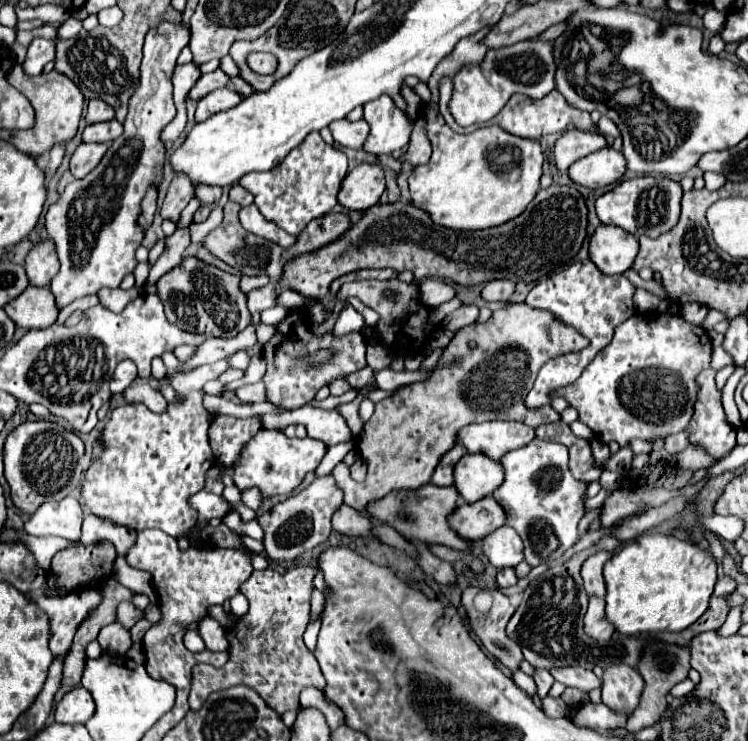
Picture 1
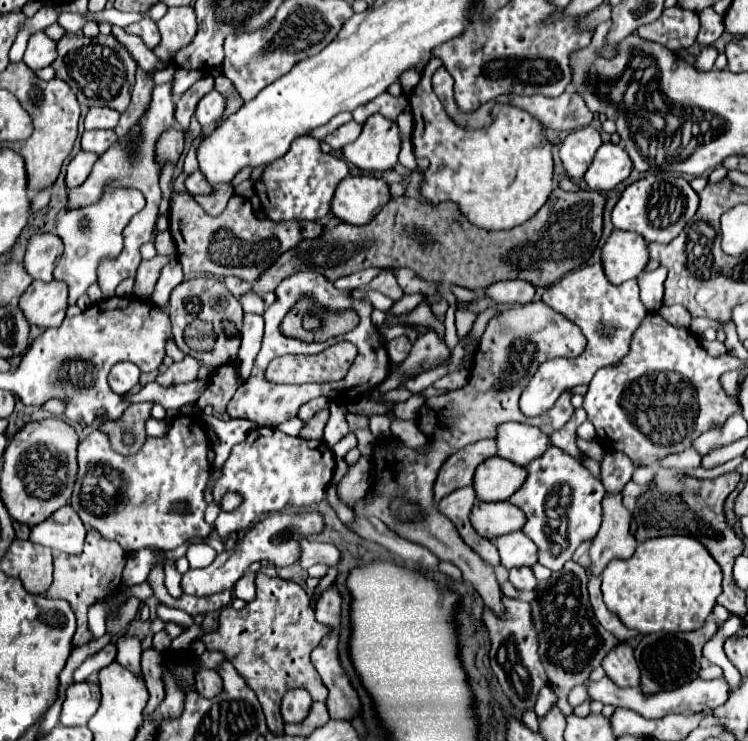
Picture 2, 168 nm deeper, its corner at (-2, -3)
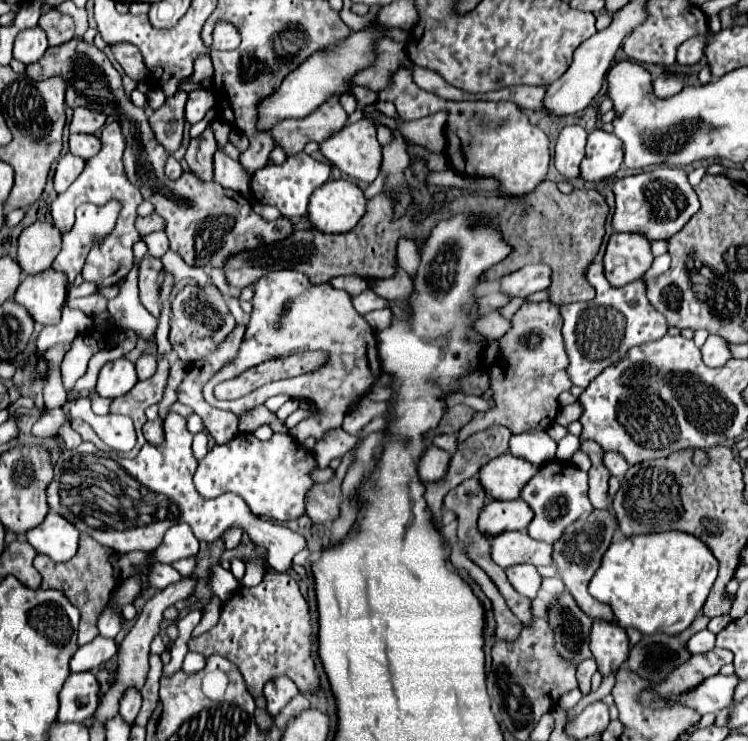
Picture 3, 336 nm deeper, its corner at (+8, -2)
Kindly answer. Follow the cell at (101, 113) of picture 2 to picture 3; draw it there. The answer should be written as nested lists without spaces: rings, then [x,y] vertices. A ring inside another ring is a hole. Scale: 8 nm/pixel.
[[[76,108],[74,118],[70,122],[70,132],[78,134],[96,134],[106,122],[106,116],[102,112],[94,112],[90,108]]]

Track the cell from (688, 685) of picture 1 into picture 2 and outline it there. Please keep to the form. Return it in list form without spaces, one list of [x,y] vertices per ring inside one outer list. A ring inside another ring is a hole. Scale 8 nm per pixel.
[[[608,677],[600,679],[600,681],[584,681],[584,687],[588,691],[588,697],[594,701],[602,701],[602,703],[610,703],[614,707],[628,707],[634,709],[636,713],[640,713],[646,719],[658,719],[658,717],[666,717],[670,713],[680,713],[680,715],[692,715],[692,713],[702,713],[702,711],[710,711],[718,705],[722,705],[728,699],[728,683],[724,679],[712,679],[712,681],[704,681],[704,679],[694,679],[688,685],[680,687],[680,689],[672,689],[668,693],[656,693],[652,697],[644,697],[640,687],[636,689],[618,689]]]

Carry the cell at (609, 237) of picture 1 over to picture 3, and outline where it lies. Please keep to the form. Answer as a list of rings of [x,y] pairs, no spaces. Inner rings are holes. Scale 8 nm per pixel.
[[[612,234],[606,254],[604,272],[612,286],[620,288],[640,280],[652,266],[650,240],[640,234]]]

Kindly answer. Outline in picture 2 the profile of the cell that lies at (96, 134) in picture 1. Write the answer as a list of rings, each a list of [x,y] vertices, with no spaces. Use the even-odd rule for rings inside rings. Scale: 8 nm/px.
[[[108,129],[108,131],[84,131],[82,149],[100,155],[106,149],[110,149],[116,141],[118,141],[118,135],[116,135],[114,129]]]

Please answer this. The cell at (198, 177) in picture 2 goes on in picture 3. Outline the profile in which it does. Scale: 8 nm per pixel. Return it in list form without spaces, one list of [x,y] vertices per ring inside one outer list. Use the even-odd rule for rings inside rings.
[[[168,156],[168,160],[166,160],[166,176],[170,180],[178,180],[182,176],[182,166],[178,164],[178,160],[174,156]]]

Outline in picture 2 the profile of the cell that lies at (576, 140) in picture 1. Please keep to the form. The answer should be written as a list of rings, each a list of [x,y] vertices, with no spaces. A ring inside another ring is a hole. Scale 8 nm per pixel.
[[[582,127],[578,131],[572,131],[564,139],[560,147],[560,159],[570,179],[584,177],[600,145],[602,145],[602,137],[594,127]]]

